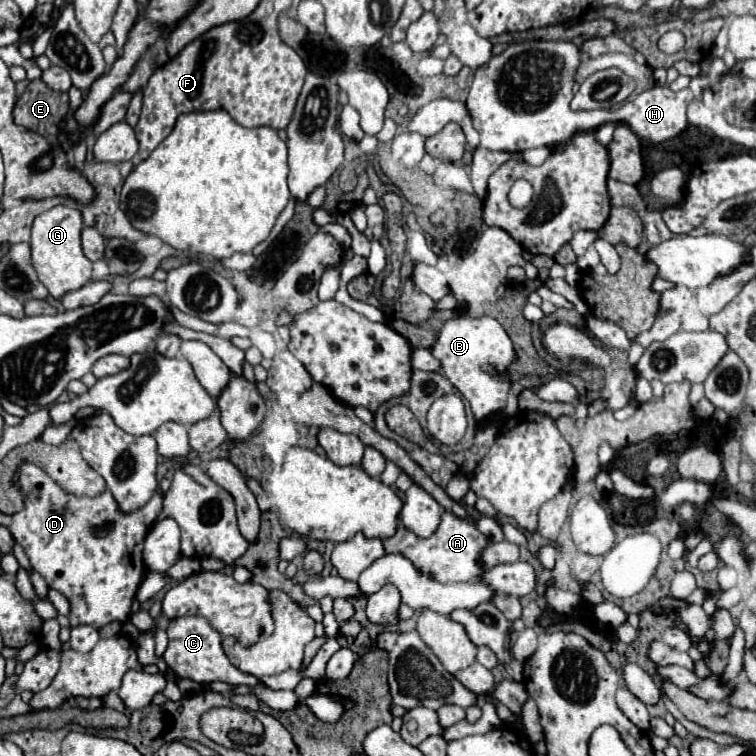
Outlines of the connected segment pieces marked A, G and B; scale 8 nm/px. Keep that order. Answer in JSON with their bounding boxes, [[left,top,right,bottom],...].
[[383,511,489,583],[31,205,93,299],[431,317,515,419]]

